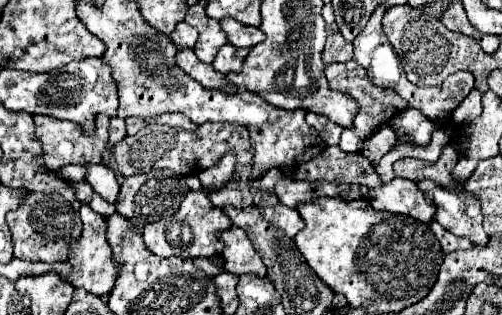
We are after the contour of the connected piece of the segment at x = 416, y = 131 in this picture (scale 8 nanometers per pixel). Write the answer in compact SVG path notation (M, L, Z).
M407 108L403 116L397 116L393 120L393 124L395 128L403 128L419 146L427 146L435 130L435 124L429 118L425 118L421 112L417 112L415 108Z

